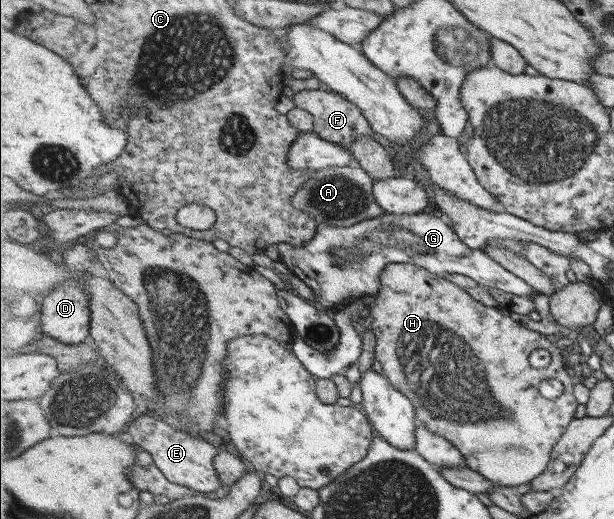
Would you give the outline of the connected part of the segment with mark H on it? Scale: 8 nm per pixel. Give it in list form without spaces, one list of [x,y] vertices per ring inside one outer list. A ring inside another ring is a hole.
[[[395,263],[395,264],[388,264],[386,266],[385,272],[382,274],[381,277],[381,288],[379,289],[379,292],[376,295],[375,302],[372,306],[368,307],[370,315],[371,315],[371,329],[376,337],[376,346],[375,346],[375,355],[374,357],[378,359],[381,363],[382,367],[382,373],[386,374],[390,381],[399,389],[402,393],[405,393],[415,405],[418,421],[422,421],[422,423],[427,425],[427,428],[429,430],[432,430],[434,433],[437,433],[438,435],[444,436],[448,441],[453,442],[455,446],[462,452],[462,455],[465,457],[465,460],[467,461],[467,467],[473,470],[478,471],[478,473],[481,473],[484,477],[487,477],[490,481],[493,481],[494,483],[497,483],[497,485],[500,486],[506,486],[515,488],[517,485],[524,485],[530,484],[532,480],[536,480],[538,476],[541,475],[541,473],[544,473],[547,470],[547,467],[549,466],[550,461],[553,460],[553,449],[554,446],[561,440],[561,437],[565,435],[567,432],[567,429],[569,429],[569,425],[573,423],[574,419],[578,419],[578,397],[574,397],[574,385],[578,385],[578,381],[574,377],[574,372],[571,371],[571,365],[566,364],[566,361],[571,361],[573,359],[567,359],[565,356],[565,348],[566,343],[561,342],[560,340],[552,339],[549,341],[546,336],[537,333],[536,331],[532,331],[530,329],[527,329],[526,327],[522,327],[520,323],[513,321],[512,317],[509,317],[508,314],[504,313],[502,311],[501,307],[488,307],[488,305],[484,305],[484,303],[481,303],[480,301],[476,301],[466,289],[459,287],[456,285],[456,283],[452,283],[452,281],[448,281],[448,279],[444,279],[444,277],[436,275],[435,273],[432,273],[429,269],[426,269],[425,267],[414,265],[413,263]],[[536,349],[548,349],[550,353],[552,353],[552,363],[550,363],[550,367],[546,367],[546,369],[534,369],[532,365],[530,365],[530,355],[536,351]],[[558,378],[562,383],[565,385],[564,395],[561,395],[558,397],[558,399],[546,399],[546,397],[542,397],[542,394],[540,393],[539,387],[541,386],[542,381],[546,381],[547,379],[556,379]]]

